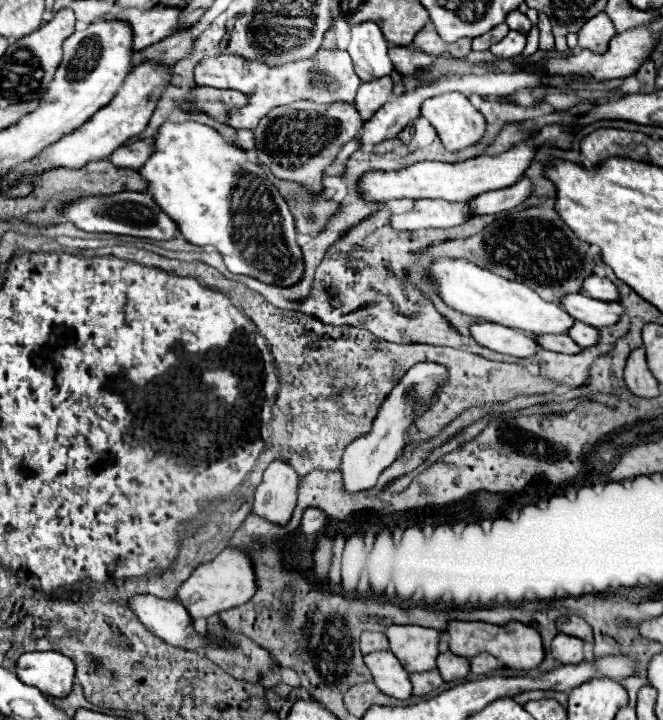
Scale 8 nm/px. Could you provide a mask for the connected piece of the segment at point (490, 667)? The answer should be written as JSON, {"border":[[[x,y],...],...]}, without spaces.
{"border":[[[478,654],[474,658],[470,658],[470,672],[476,676],[484,676],[484,674],[492,674],[498,668],[498,660],[494,656],[488,654]]]}

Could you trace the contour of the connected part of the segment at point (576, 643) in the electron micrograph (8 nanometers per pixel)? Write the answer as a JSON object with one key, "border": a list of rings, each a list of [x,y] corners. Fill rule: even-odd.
{"border":[[[560,632],[552,640],[552,656],[560,664],[580,664],[584,660],[584,642],[580,638]]]}

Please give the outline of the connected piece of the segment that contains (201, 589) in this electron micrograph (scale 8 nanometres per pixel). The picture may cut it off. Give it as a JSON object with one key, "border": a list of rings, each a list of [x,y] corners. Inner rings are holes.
{"border":[[[228,546],[212,562],[200,564],[192,576],[178,588],[178,600],[196,618],[208,618],[234,606],[242,606],[256,594],[256,572],[250,554],[244,548]]]}

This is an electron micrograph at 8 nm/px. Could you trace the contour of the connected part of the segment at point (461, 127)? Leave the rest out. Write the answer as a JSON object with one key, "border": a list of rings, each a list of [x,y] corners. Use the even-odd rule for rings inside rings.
{"border":[[[460,92],[442,94],[422,104],[422,116],[436,128],[448,152],[460,152],[482,140],[486,118]]]}

